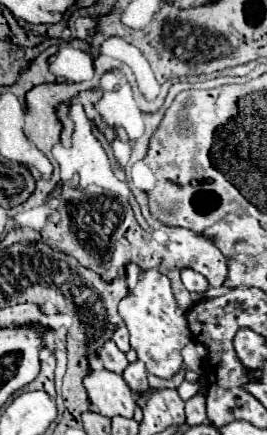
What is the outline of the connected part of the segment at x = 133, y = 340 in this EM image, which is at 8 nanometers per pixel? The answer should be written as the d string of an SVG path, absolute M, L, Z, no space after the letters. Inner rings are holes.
M156 269L140 271L136 287L120 299L118 313L130 331L130 345L132 349L136 349L138 359L146 365L148 373L162 379L170 379L182 367L182 347L192 341L186 313L182 313L176 303L170 279Z

